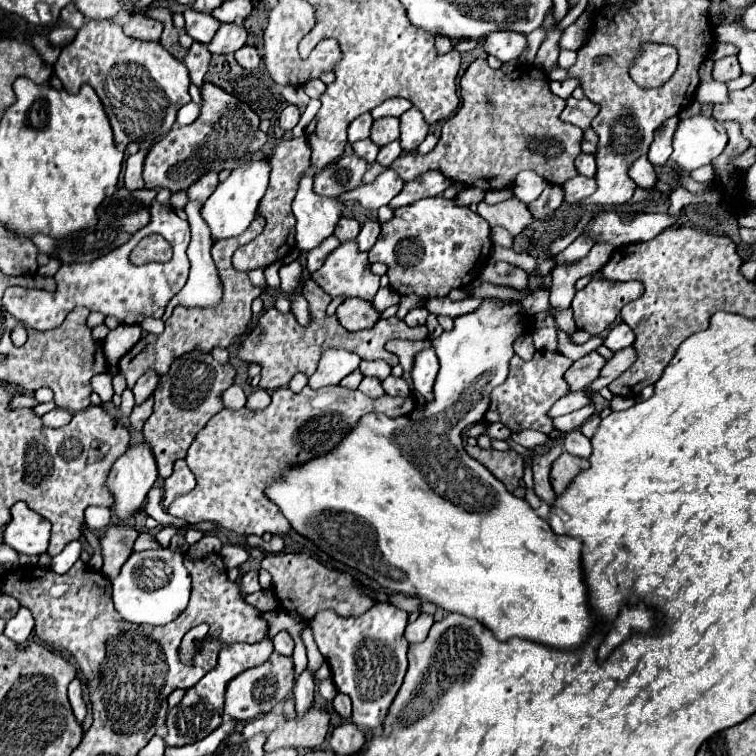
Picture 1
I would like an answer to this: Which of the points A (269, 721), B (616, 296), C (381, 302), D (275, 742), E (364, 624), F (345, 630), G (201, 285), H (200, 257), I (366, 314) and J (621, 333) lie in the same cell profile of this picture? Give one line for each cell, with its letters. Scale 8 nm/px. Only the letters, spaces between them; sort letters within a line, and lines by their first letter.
A D
B
C
E F
G H
I
J

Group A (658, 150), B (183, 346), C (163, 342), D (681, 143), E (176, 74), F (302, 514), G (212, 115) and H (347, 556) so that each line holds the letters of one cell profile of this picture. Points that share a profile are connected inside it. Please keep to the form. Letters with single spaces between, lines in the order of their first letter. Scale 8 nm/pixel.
A
B C
D
E
F H
G

